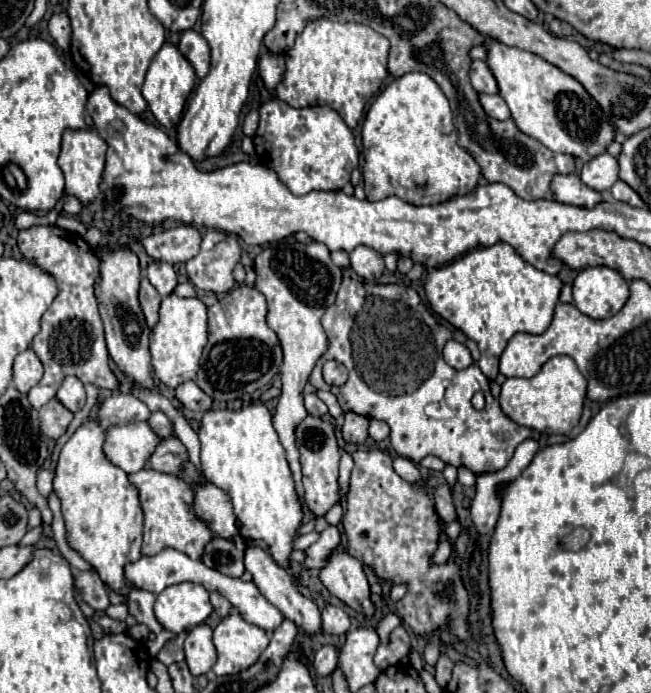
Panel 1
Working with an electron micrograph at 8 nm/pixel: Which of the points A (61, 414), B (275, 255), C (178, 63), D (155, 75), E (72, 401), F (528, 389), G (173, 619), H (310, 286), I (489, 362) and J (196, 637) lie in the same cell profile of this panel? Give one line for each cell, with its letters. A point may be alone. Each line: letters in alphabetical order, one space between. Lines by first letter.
A
B H
C D
E
F
G
I
J

